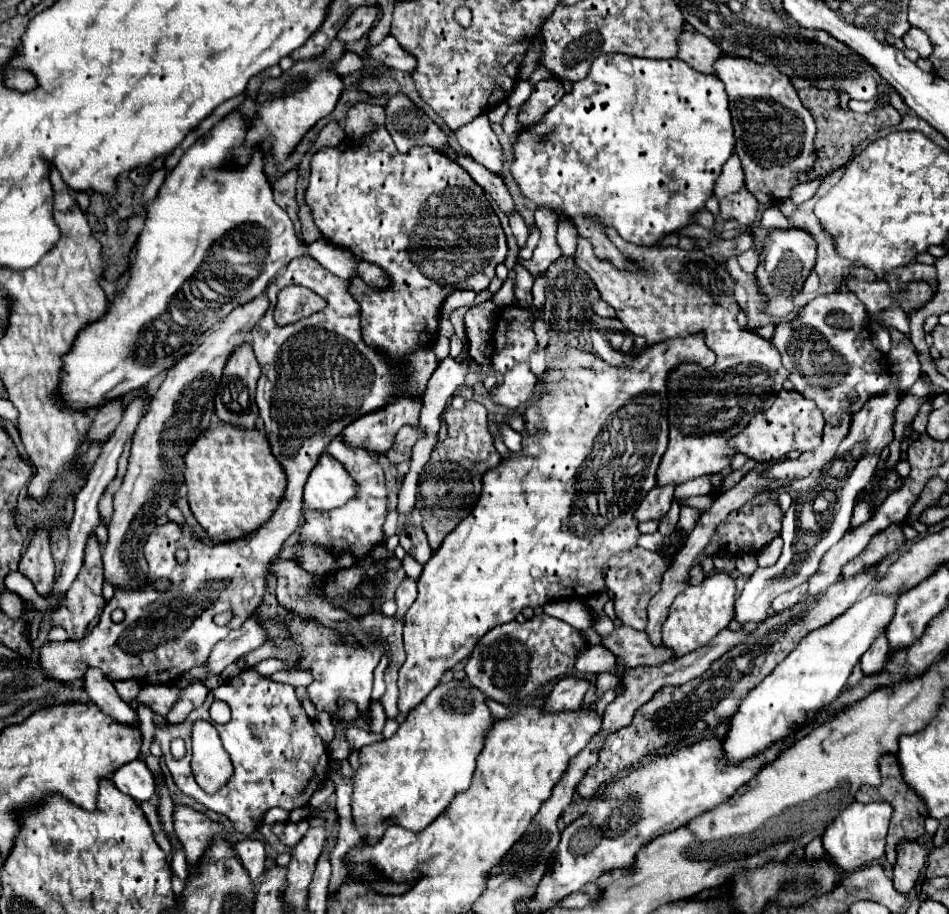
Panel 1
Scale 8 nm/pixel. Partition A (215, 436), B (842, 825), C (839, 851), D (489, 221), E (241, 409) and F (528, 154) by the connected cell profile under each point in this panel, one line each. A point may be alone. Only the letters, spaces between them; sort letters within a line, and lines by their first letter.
A
B C
D
E
F

